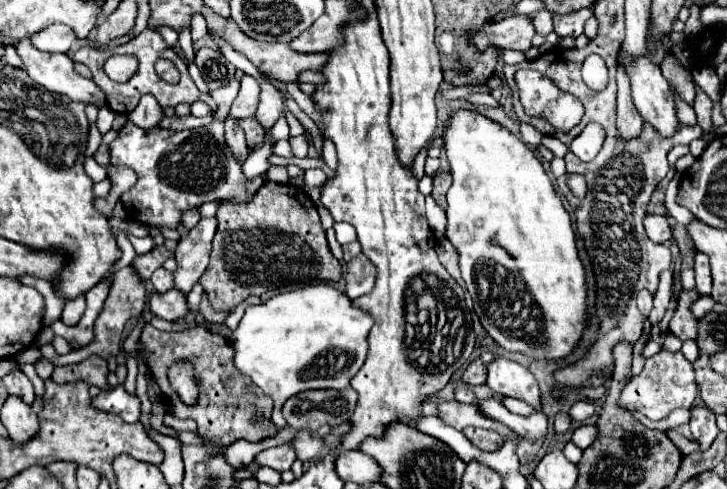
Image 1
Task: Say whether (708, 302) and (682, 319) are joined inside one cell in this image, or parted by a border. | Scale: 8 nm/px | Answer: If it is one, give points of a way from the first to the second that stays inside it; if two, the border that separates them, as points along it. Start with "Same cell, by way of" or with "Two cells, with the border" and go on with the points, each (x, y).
Two cells, with the border (698, 319), (693, 316), (690, 307), (692, 307), (693, 302), (700, 295)

